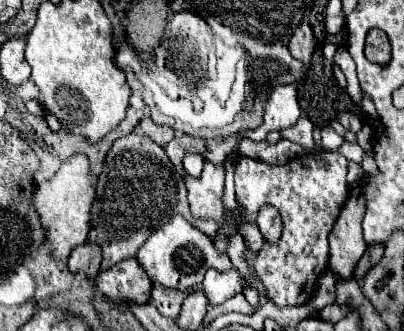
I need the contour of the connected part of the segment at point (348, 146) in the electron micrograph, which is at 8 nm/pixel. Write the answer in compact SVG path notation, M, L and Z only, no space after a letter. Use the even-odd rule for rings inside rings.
M344 143L340 149L336 149L336 153L344 155L348 161L356 161L356 163L360 163L362 155L364 155L364 151L358 143Z

